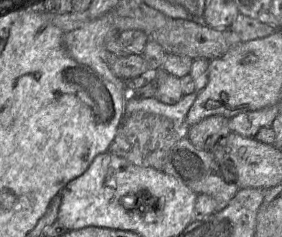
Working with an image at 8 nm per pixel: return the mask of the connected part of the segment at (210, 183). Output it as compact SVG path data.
M186 136L181 137L169 150L162 171L177 178L195 194L210 196L215 201L215 212L224 208L239 190L234 182L224 179L212 153L197 149Z

